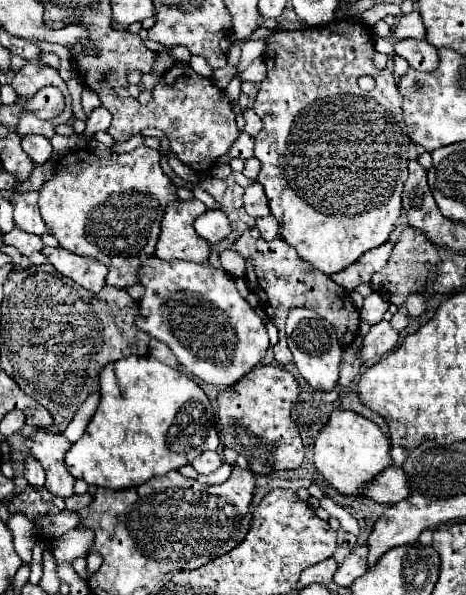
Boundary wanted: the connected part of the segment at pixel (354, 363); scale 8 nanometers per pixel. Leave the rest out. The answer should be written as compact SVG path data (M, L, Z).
M355 338L355 342L345 348L345 360L341 366L341 376L339 376L341 386L351 386L355 376L361 372L361 362L355 358L357 348L359 348L359 338Z

